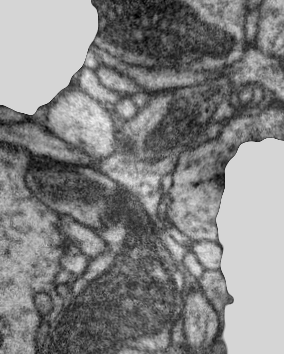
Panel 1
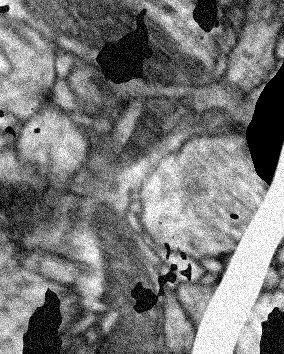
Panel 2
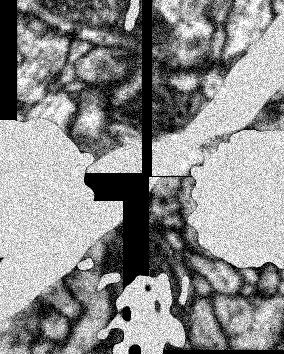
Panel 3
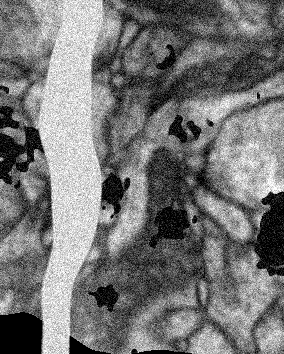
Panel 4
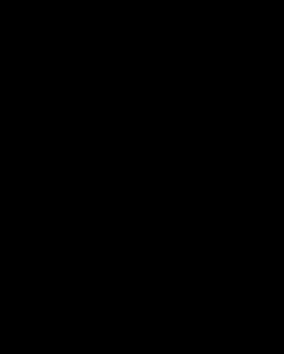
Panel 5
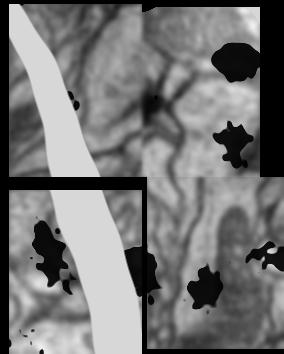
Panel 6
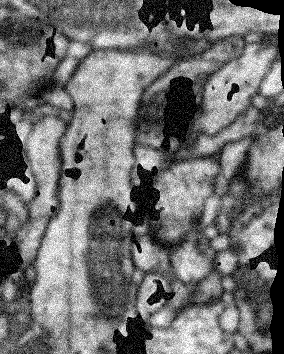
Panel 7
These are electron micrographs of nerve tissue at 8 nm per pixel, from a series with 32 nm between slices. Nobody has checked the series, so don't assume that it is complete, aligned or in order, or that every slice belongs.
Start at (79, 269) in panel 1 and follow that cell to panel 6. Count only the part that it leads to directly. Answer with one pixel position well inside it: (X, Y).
(167, 295)

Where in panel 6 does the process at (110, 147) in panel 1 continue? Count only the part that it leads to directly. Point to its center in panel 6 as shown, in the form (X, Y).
(153, 168)

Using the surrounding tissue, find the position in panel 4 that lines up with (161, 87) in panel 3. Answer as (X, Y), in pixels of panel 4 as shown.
(202, 68)

